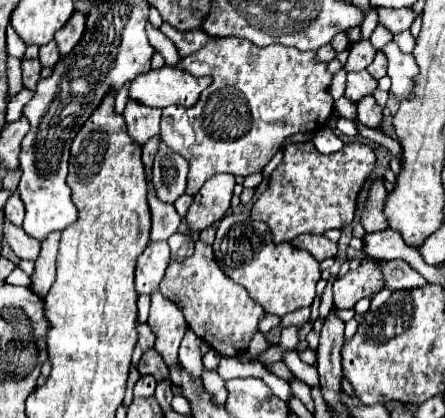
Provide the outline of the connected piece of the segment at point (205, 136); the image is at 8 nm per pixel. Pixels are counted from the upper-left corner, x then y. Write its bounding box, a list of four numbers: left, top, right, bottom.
[161,36,333,196]

